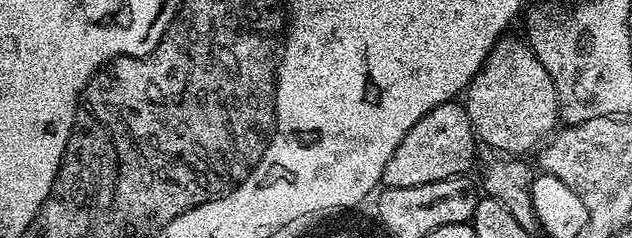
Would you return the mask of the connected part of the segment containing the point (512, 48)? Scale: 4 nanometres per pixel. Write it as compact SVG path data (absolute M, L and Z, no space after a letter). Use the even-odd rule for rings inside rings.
M510 39L499 40L490 51L464 93L464 107L481 143L483 140L495 148L495 153L522 158L525 152L533 153L559 127L560 105L556 86L535 58L534 49L525 39Z

